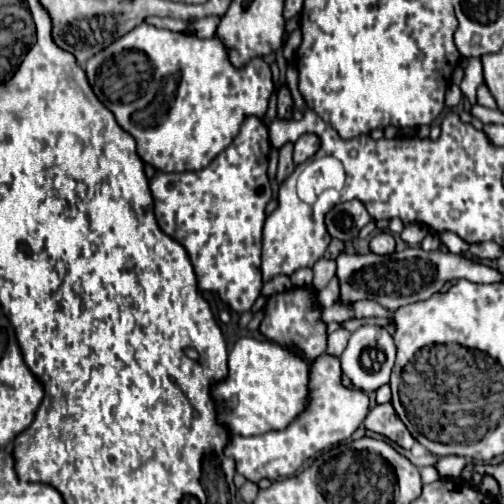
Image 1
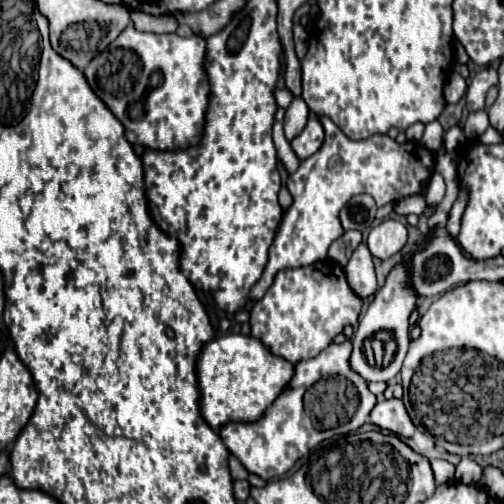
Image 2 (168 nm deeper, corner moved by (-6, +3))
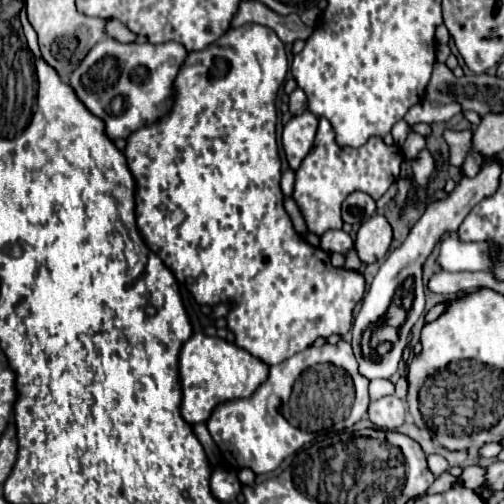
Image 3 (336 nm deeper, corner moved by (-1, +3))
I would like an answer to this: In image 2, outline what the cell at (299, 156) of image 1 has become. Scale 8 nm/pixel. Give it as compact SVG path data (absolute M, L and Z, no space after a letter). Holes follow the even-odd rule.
M310 113L310 119L308 119L304 131L290 141L290 147L296 153L296 157L302 161L302 159L308 159L310 155L314 155L320 149L322 141L324 141L322 123L314 113Z

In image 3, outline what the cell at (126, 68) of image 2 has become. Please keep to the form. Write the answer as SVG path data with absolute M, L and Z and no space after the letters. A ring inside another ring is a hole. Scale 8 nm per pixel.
M105 37L71 73L69 85L75 89L83 105L105 121L109 139L127 139L129 133L135 133L145 125L153 125L153 121L169 113L175 99L175 77L185 57L187 49L175 41L153 45L119 43L113 37Z

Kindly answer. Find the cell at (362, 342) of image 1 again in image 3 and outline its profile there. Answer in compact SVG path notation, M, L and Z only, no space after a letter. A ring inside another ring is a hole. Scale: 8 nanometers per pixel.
M489 163L487 167L483 167L479 171L479 175L475 179L469 179L465 175L461 175L461 181L455 185L455 189L441 201L435 201L435 203L429 203L425 213L421 215L421 219L415 223L415 227L409 231L407 239L403 241L401 247L397 247L395 251L389 253L389 257L383 261L379 273L375 275L373 283L371 283L371 289L365 293L363 297L363 303L361 303L361 309L355 317L355 323L353 323L353 339L351 339L351 345L353 345L353 353L355 353L355 359L359 363L359 373L367 379L375 379L375 377L383 377L383 379L389 379L393 373L397 373L397 367L399 367L399 361L401 361L401 355L403 355L403 347L405 347L405 341L407 341L407 333L409 329L415 325L415 321L423 315L423 309L425 309L425 295L423 295L423 283L421 283L421 277L423 277L423 263L425 259L431 255L431 251L435 249L435 245L449 233L455 233L459 229L459 225L463 223L463 219L467 217L467 213L473 209L473 205L477 205L481 199L489 197L495 193L497 189L497 181L499 181L499 175L501 175L501 167L497 163ZM399 295L399 303L401 307L407 311L407 319L405 323L399 327L399 339L395 341L393 349L381 357L381 361L373 361L369 357L365 357L361 353L361 333L377 319L381 319L389 307L395 303Z

